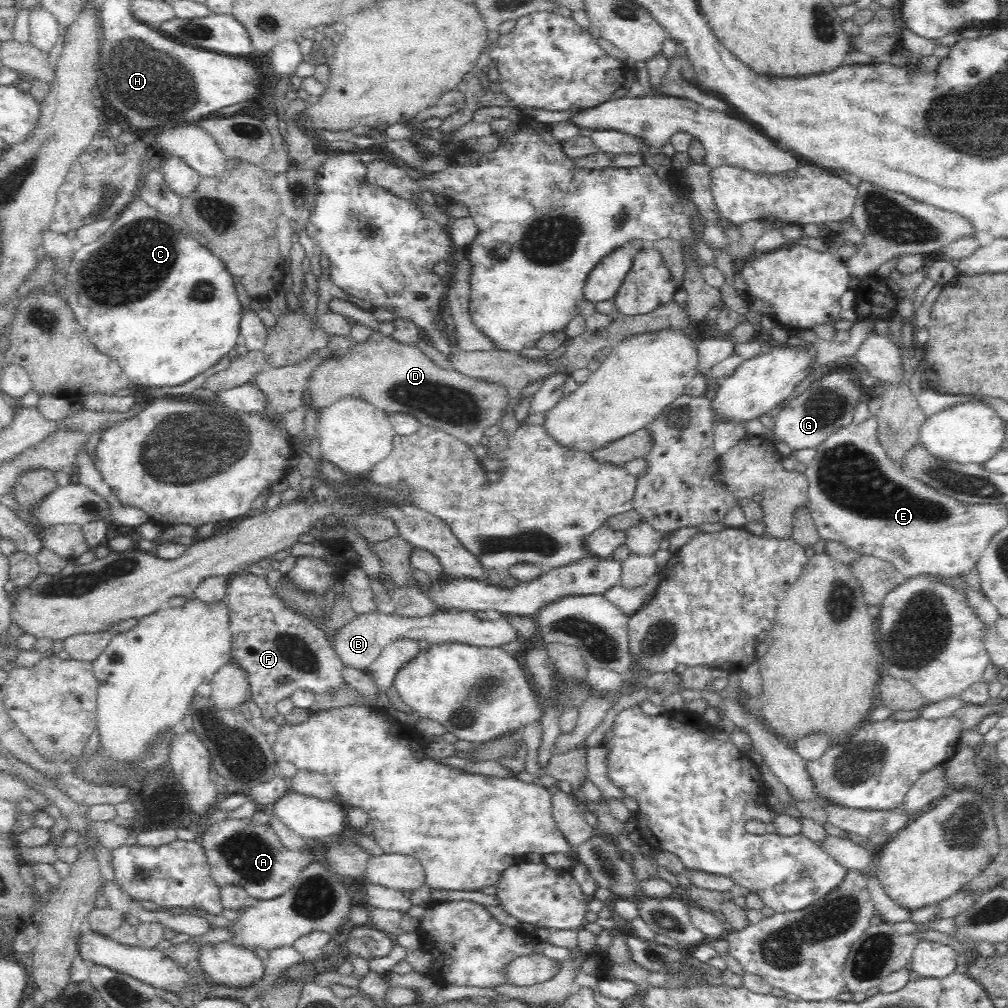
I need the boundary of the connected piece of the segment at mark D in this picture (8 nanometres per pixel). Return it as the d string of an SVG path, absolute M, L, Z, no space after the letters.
M379 331L371 335L366 341L353 342L354 350L348 356L344 356L344 360L332 358L314 370L306 391L306 398L310 406L319 410L330 407L345 397L365 399L389 414L404 412L415 416L420 425L436 427L450 433L450 436L454 436L471 447L478 444L486 430L499 424L508 412L511 398L515 395L512 390L508 390L508 387L437 366L418 348L394 341L391 336L384 336Z

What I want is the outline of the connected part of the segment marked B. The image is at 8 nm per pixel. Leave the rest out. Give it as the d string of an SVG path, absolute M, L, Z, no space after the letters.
M437 611L428 616L400 616L398 614L383 614L382 612L368 612L357 614L343 629L335 634L331 645L335 653L346 667L365 671L382 652L382 649L395 640L426 640L431 645L460 643L478 645L482 647L498 647L508 644L512 640L519 640L519 636L511 627L507 617L500 616L496 620L480 620L472 612L442 612Z

